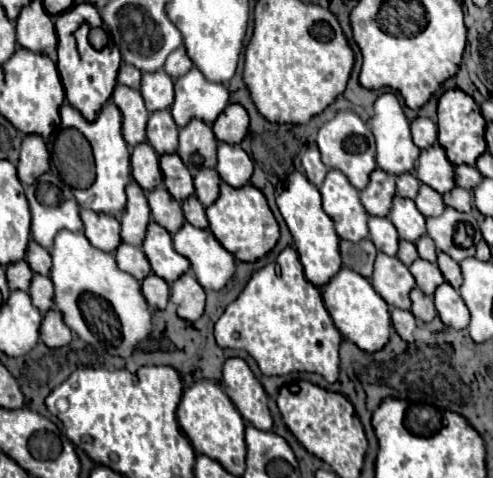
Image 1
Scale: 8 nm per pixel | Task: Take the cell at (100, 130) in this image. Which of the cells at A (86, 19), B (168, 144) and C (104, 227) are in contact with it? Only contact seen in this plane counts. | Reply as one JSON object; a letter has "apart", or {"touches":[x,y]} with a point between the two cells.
{"A":{"touches":[82,113]},"B":"apart","C":{"touches":[102,212]}}

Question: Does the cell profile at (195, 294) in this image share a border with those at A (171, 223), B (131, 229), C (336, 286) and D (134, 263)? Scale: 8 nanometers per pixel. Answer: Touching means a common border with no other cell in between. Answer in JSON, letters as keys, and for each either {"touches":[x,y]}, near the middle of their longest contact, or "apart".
{"A":"apart","B":"apart","C":"apart","D":"apart"}

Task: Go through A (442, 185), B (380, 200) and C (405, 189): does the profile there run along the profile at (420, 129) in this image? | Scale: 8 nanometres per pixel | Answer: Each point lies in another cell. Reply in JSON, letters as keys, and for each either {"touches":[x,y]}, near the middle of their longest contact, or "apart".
{"A":{"touches":[430,146]},"B":"apart","C":"apart"}

